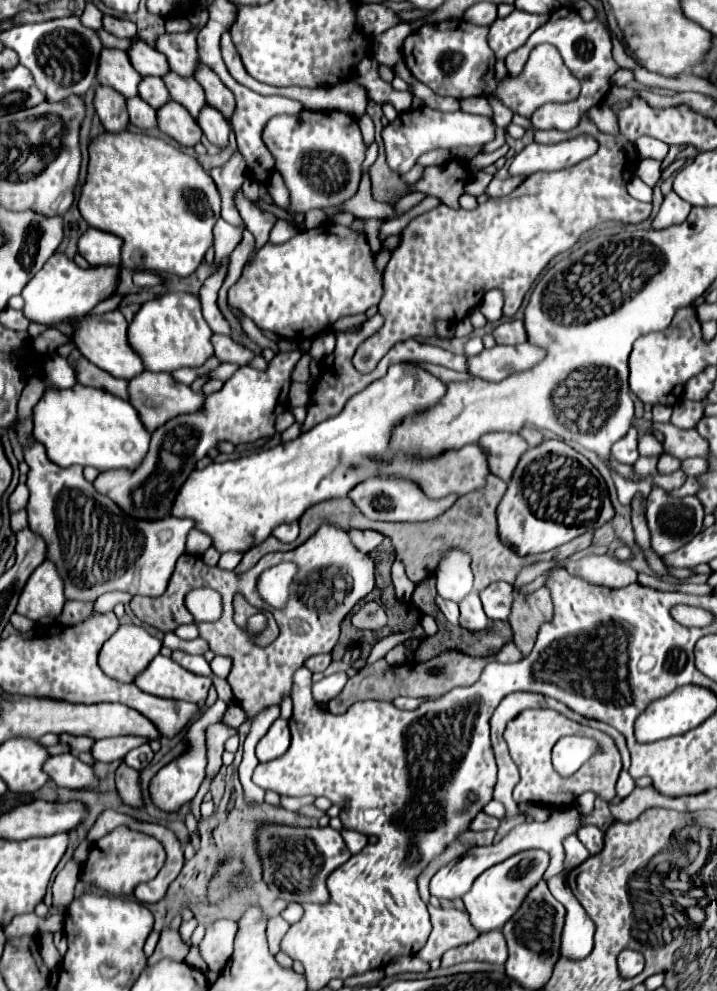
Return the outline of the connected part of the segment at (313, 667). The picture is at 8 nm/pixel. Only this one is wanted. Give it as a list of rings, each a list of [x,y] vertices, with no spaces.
[[[318,654],[318,656],[308,658],[304,664],[308,666],[308,670],[310,670],[310,672],[324,672],[324,670],[328,668],[328,664],[330,664],[330,662],[332,662],[330,654]]]

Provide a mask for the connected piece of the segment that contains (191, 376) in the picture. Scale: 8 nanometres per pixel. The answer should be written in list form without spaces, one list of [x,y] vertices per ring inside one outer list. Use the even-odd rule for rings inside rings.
[[[180,368],[180,370],[176,370],[176,372],[172,372],[172,378],[176,380],[176,382],[182,382],[182,384],[186,384],[186,386],[190,386],[196,378],[198,378],[198,374],[200,374],[202,370],[192,370],[192,368]]]

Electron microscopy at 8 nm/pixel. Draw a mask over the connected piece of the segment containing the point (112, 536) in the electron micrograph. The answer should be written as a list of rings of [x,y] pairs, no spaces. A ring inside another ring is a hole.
[[[32,418],[20,422],[16,430],[18,430],[20,442],[24,444],[24,456],[30,466],[28,482],[26,482],[30,490],[30,502],[26,506],[28,528],[46,542],[46,560],[54,562],[64,582],[66,600],[94,602],[100,594],[106,594],[106,592],[126,592],[130,596],[150,596],[150,598],[164,594],[168,586],[168,578],[172,576],[176,558],[184,554],[186,536],[194,524],[190,520],[182,520],[174,516],[168,516],[162,520],[138,520],[128,516],[116,502],[96,492],[94,486],[84,480],[82,466],[60,468],[46,456],[46,450],[40,442],[32,442],[28,446],[28,440],[32,436]]]

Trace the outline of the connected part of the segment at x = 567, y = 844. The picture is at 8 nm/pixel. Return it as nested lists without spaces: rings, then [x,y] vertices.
[[[568,836],[564,840],[564,850],[566,850],[564,868],[576,868],[590,856],[590,852],[584,848],[584,844],[578,840],[578,836]]]

